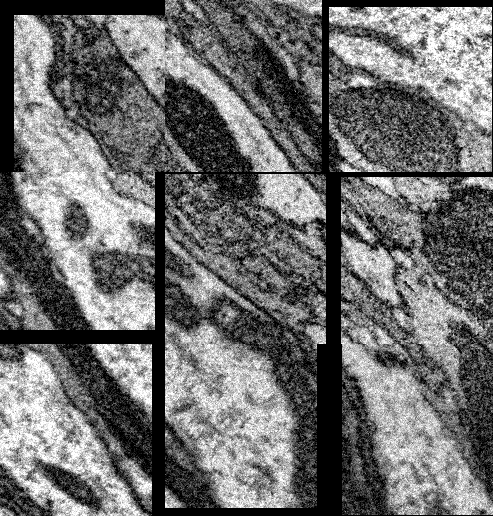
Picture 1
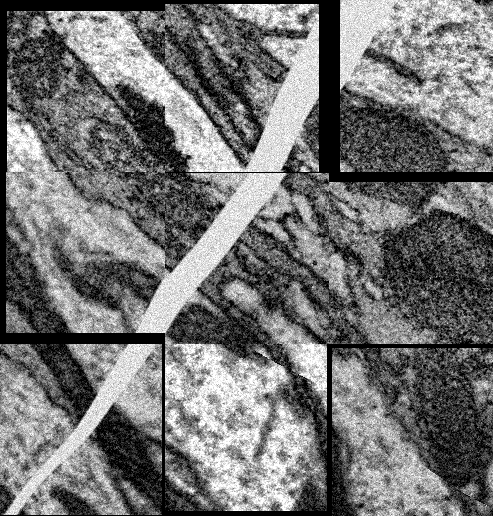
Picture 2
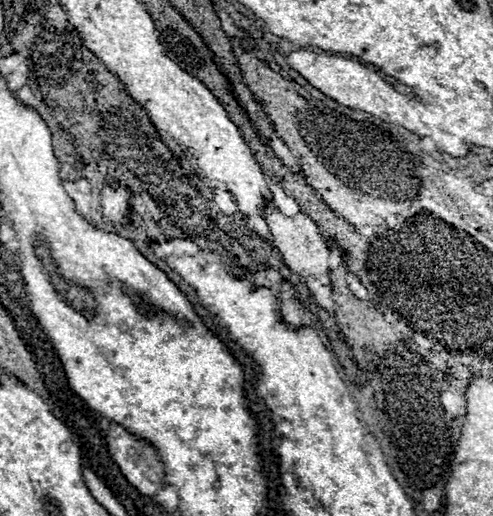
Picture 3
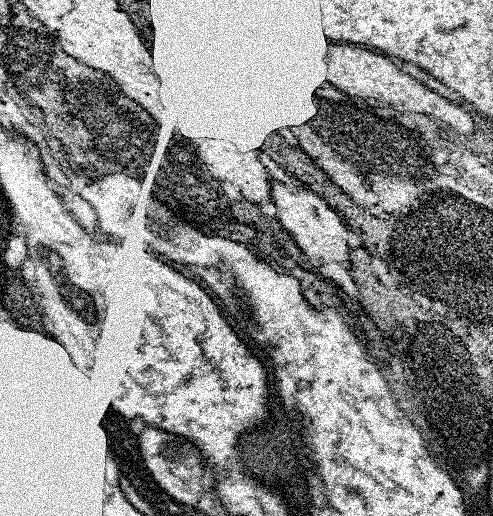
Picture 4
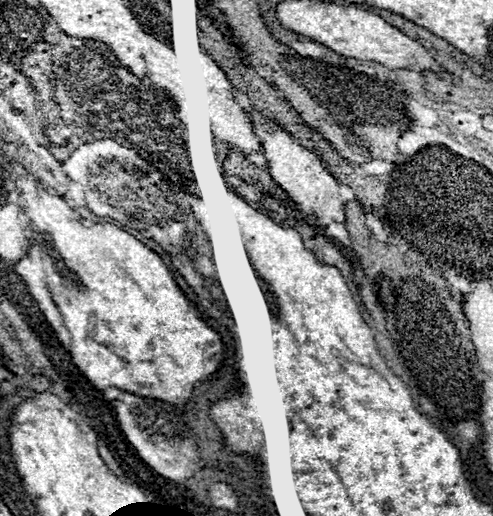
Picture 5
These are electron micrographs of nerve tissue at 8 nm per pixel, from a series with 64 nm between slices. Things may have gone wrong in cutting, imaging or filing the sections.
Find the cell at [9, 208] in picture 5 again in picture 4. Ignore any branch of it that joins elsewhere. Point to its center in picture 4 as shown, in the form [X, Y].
[17, 251]

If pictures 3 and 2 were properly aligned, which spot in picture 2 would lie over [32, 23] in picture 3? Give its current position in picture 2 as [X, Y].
[11, 30]

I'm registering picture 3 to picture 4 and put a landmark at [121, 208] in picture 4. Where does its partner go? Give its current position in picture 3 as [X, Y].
[116, 203]

